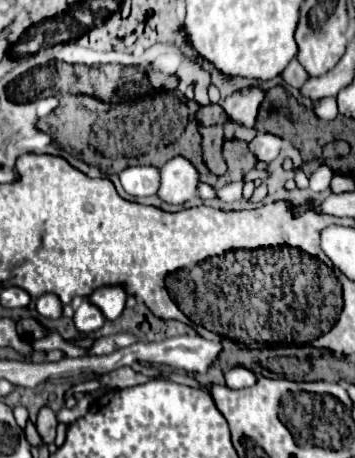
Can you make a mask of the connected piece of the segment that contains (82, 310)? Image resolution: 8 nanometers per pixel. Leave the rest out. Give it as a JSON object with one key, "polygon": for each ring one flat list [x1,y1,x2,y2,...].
{"polygon":[[83,300,81,306,75,310,73,322,79,332,89,334,89,332,99,330,105,320,103,320,103,314,99,312,99,308,91,308,91,304,87,304,87,300]]}

